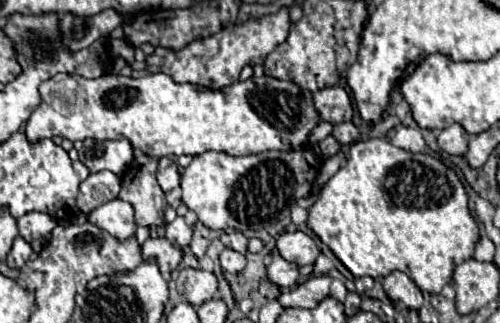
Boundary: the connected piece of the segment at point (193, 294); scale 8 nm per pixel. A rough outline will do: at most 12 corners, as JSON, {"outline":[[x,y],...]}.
{"outline":[[185,268],[177,292],[201,306],[217,292],[211,272]]}

